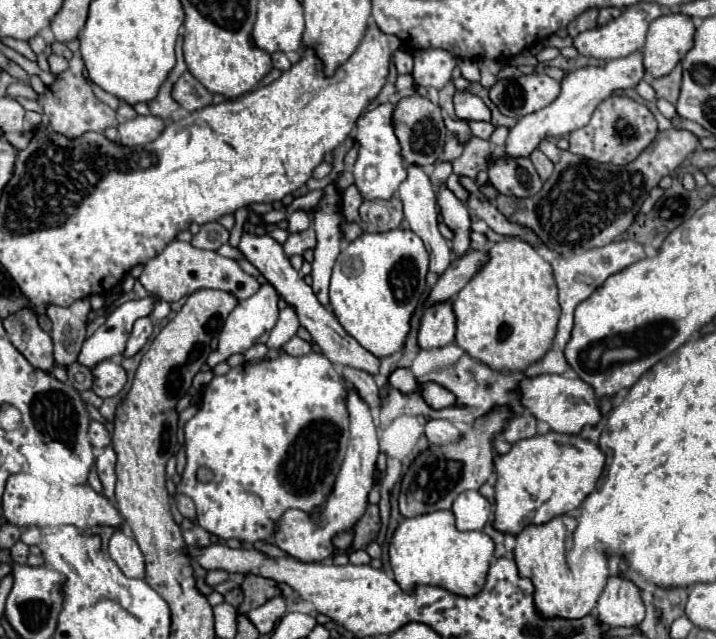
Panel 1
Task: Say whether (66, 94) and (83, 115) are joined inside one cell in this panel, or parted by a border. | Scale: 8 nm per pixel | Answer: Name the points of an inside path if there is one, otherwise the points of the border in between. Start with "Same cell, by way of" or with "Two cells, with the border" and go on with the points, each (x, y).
Same cell, by way of (74, 105)

